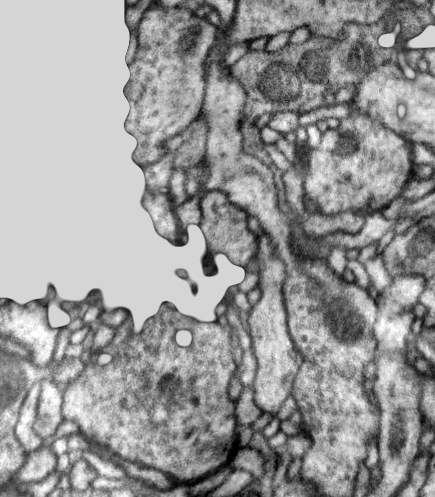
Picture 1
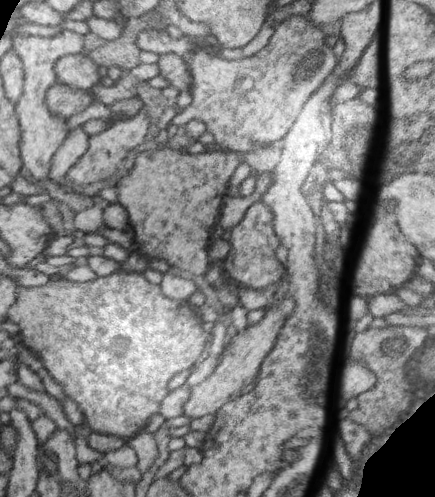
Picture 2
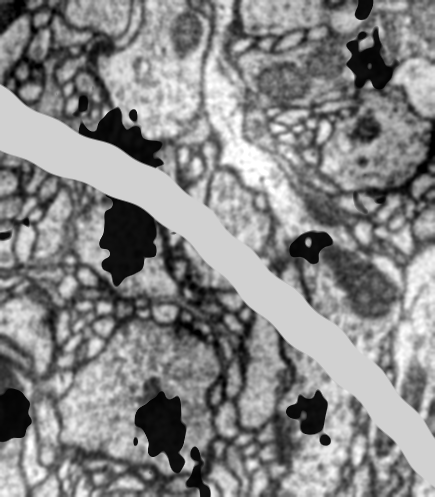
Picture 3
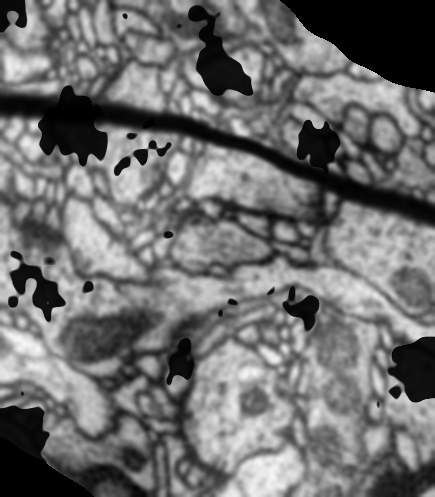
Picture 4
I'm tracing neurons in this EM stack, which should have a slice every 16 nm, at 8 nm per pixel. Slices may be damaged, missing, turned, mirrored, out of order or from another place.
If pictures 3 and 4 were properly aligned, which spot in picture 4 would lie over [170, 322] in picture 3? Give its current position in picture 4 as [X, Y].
[168, 167]

